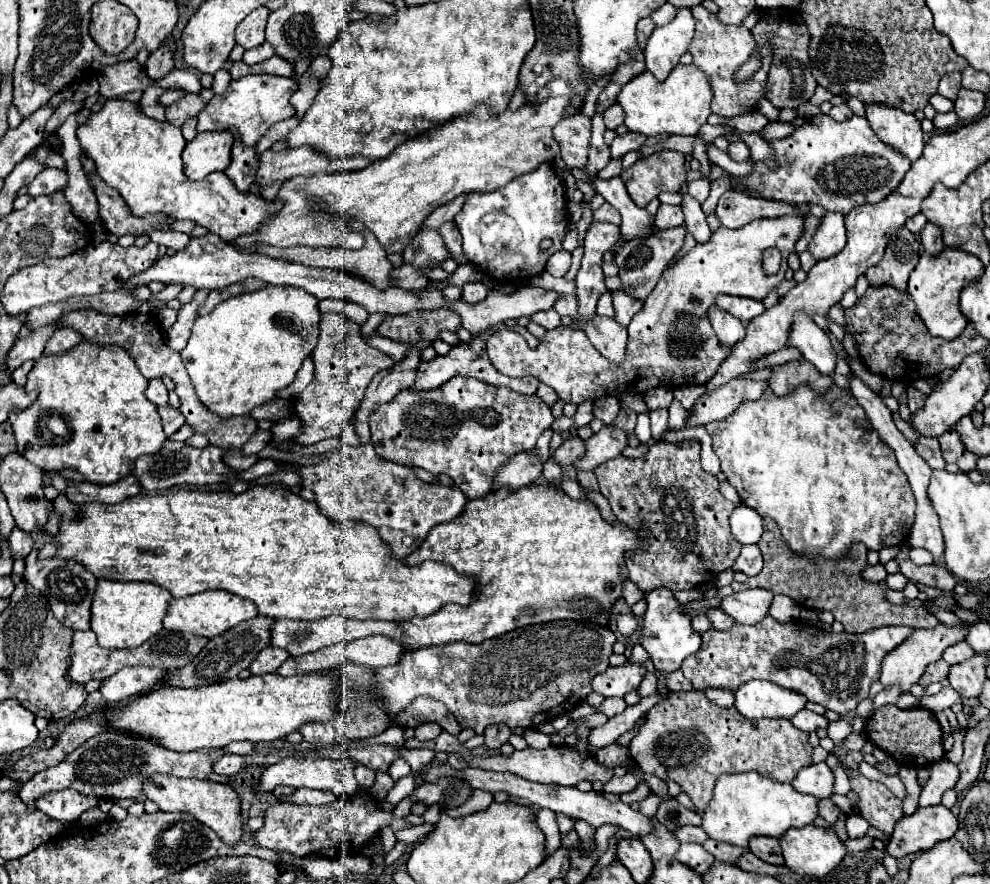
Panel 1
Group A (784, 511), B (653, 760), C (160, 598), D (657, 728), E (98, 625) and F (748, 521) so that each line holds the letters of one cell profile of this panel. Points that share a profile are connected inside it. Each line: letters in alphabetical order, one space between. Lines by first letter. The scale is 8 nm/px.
A
B D
C E
F

